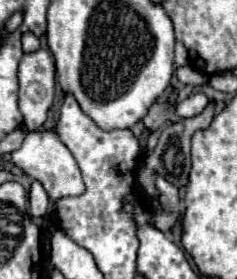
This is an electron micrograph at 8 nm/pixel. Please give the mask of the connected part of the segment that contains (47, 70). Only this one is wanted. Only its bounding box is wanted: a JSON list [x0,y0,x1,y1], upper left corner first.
[19,50,55,130]

